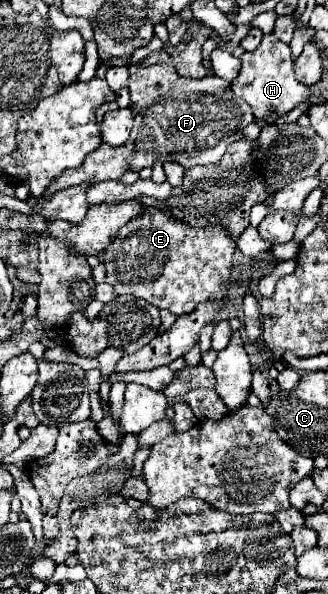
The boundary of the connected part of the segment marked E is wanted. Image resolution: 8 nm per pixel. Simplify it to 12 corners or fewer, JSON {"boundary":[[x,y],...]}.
{"boundary":[[145,207],[105,247],[105,283],[179,317],[225,293],[235,249]]}

